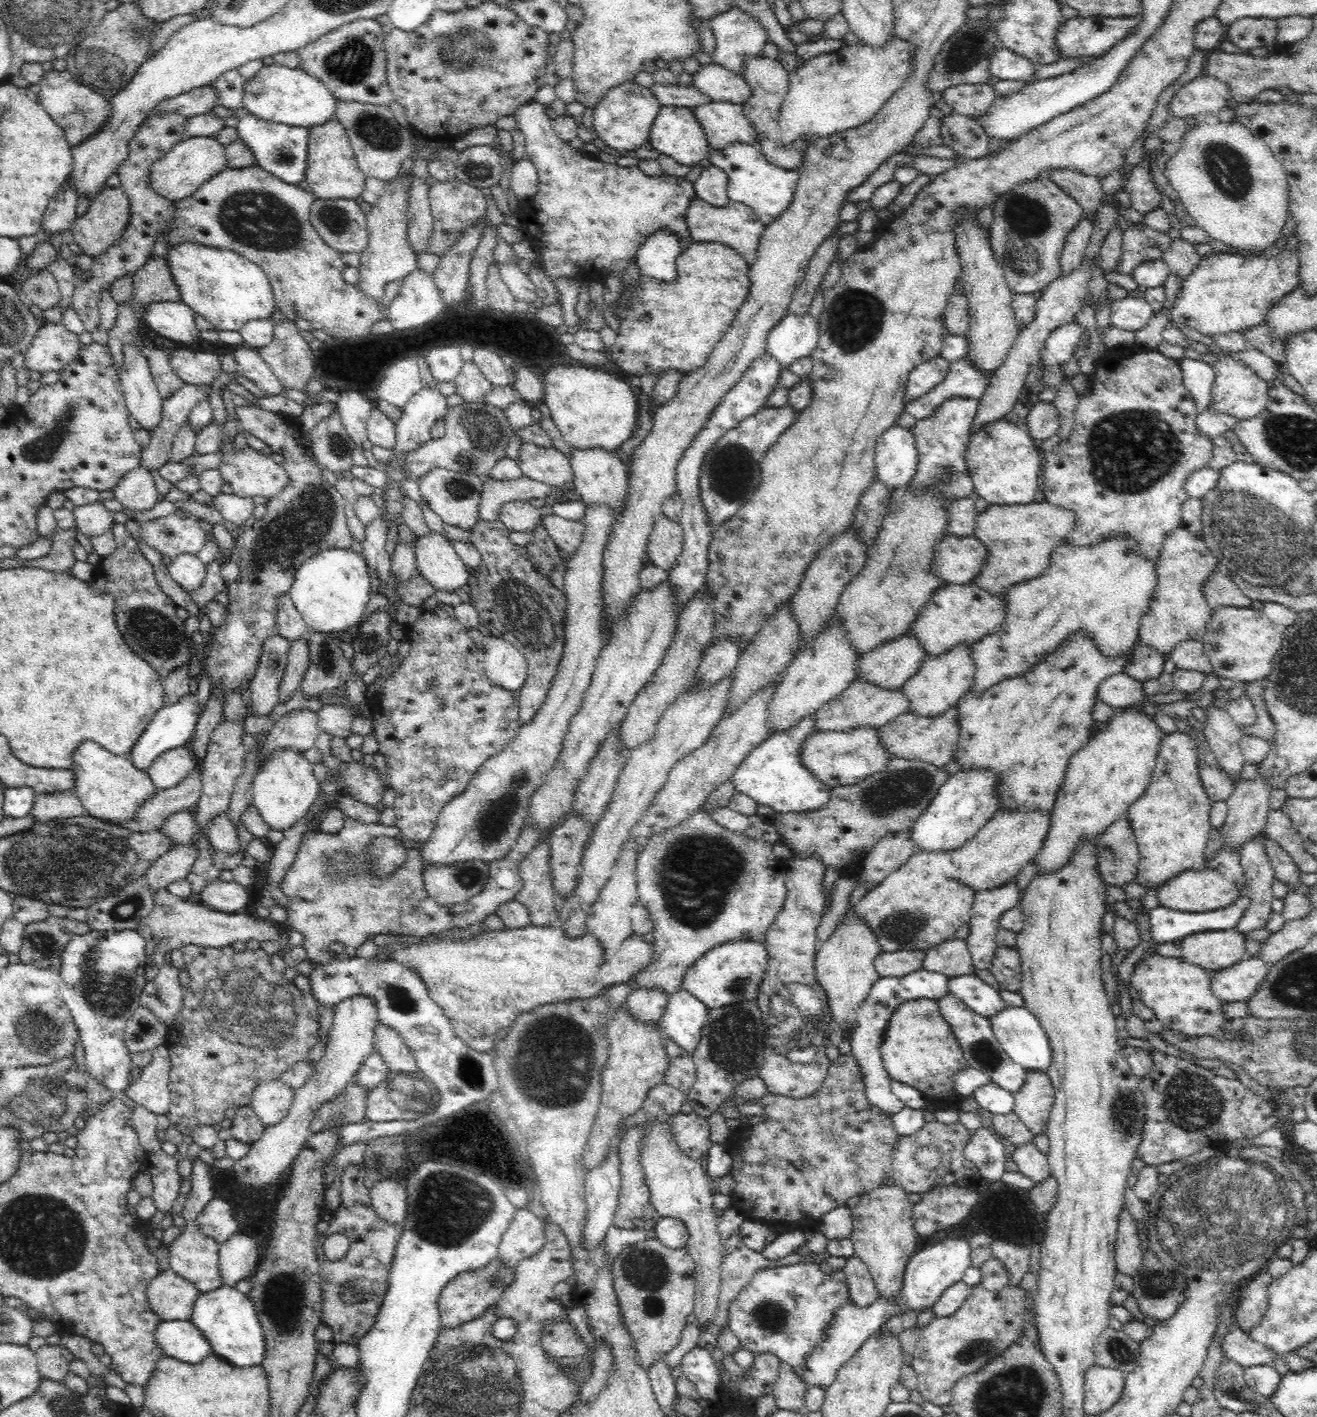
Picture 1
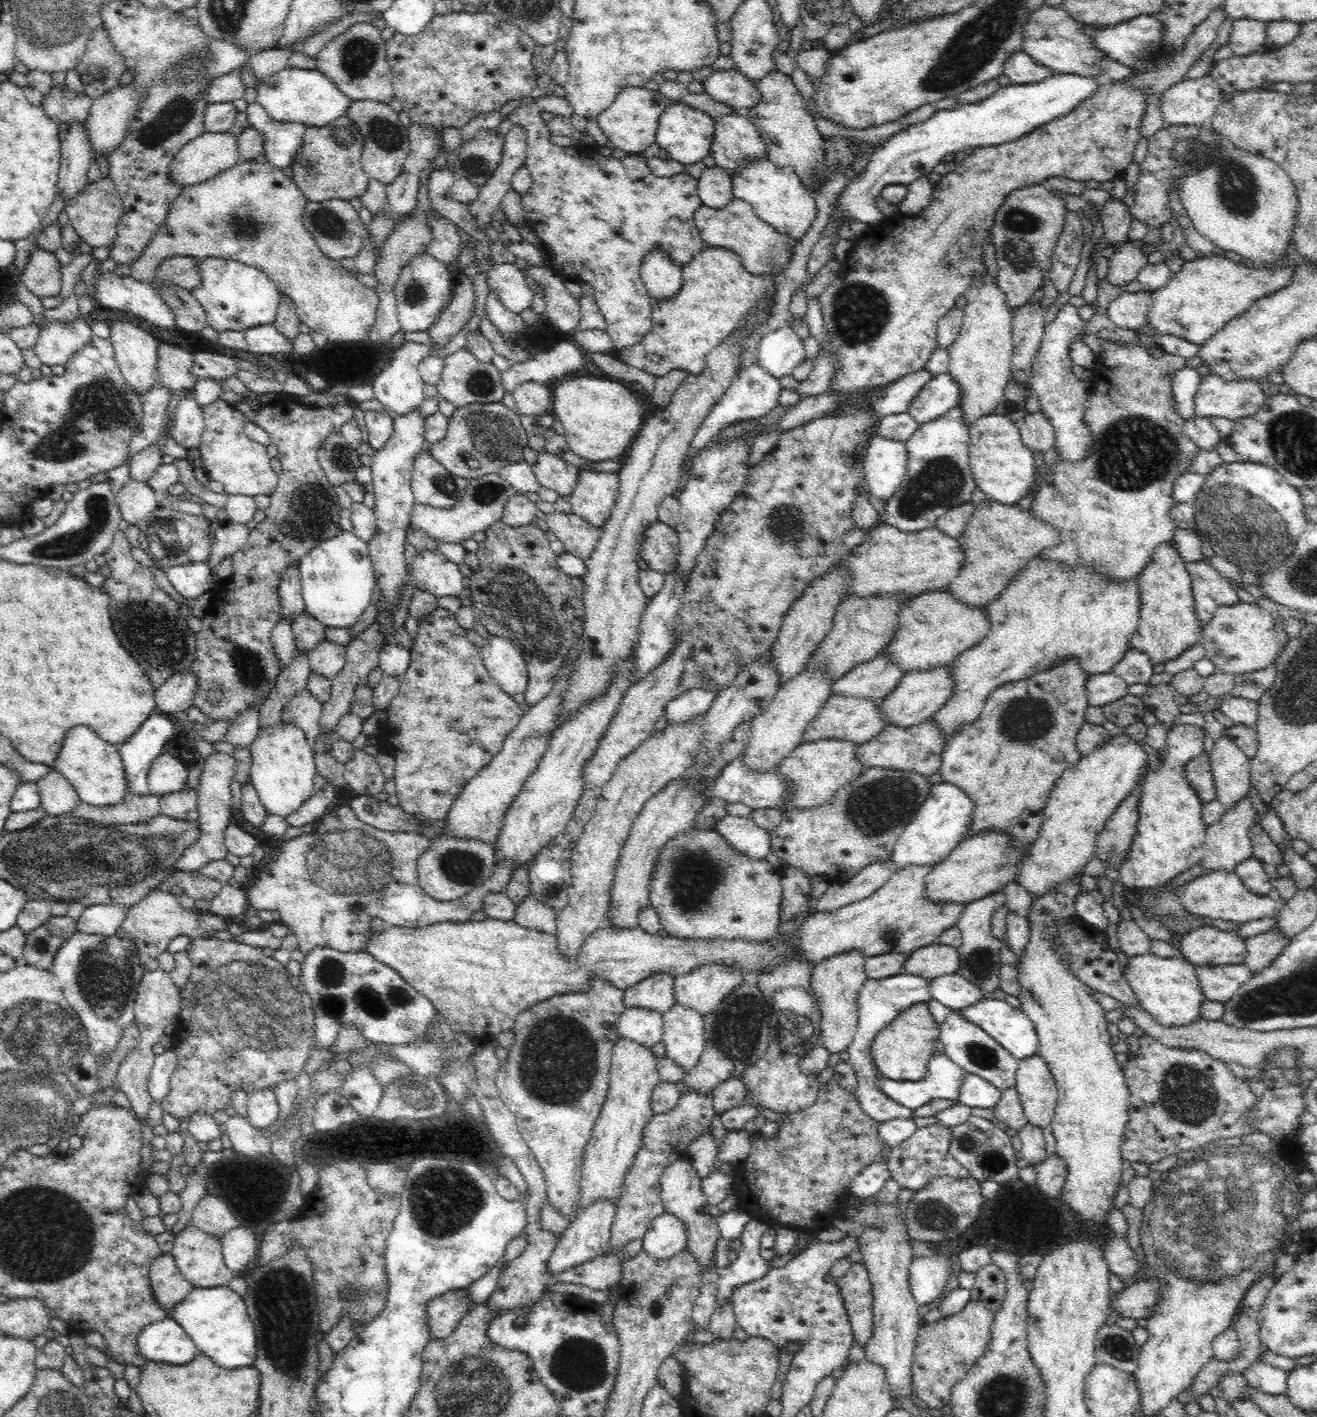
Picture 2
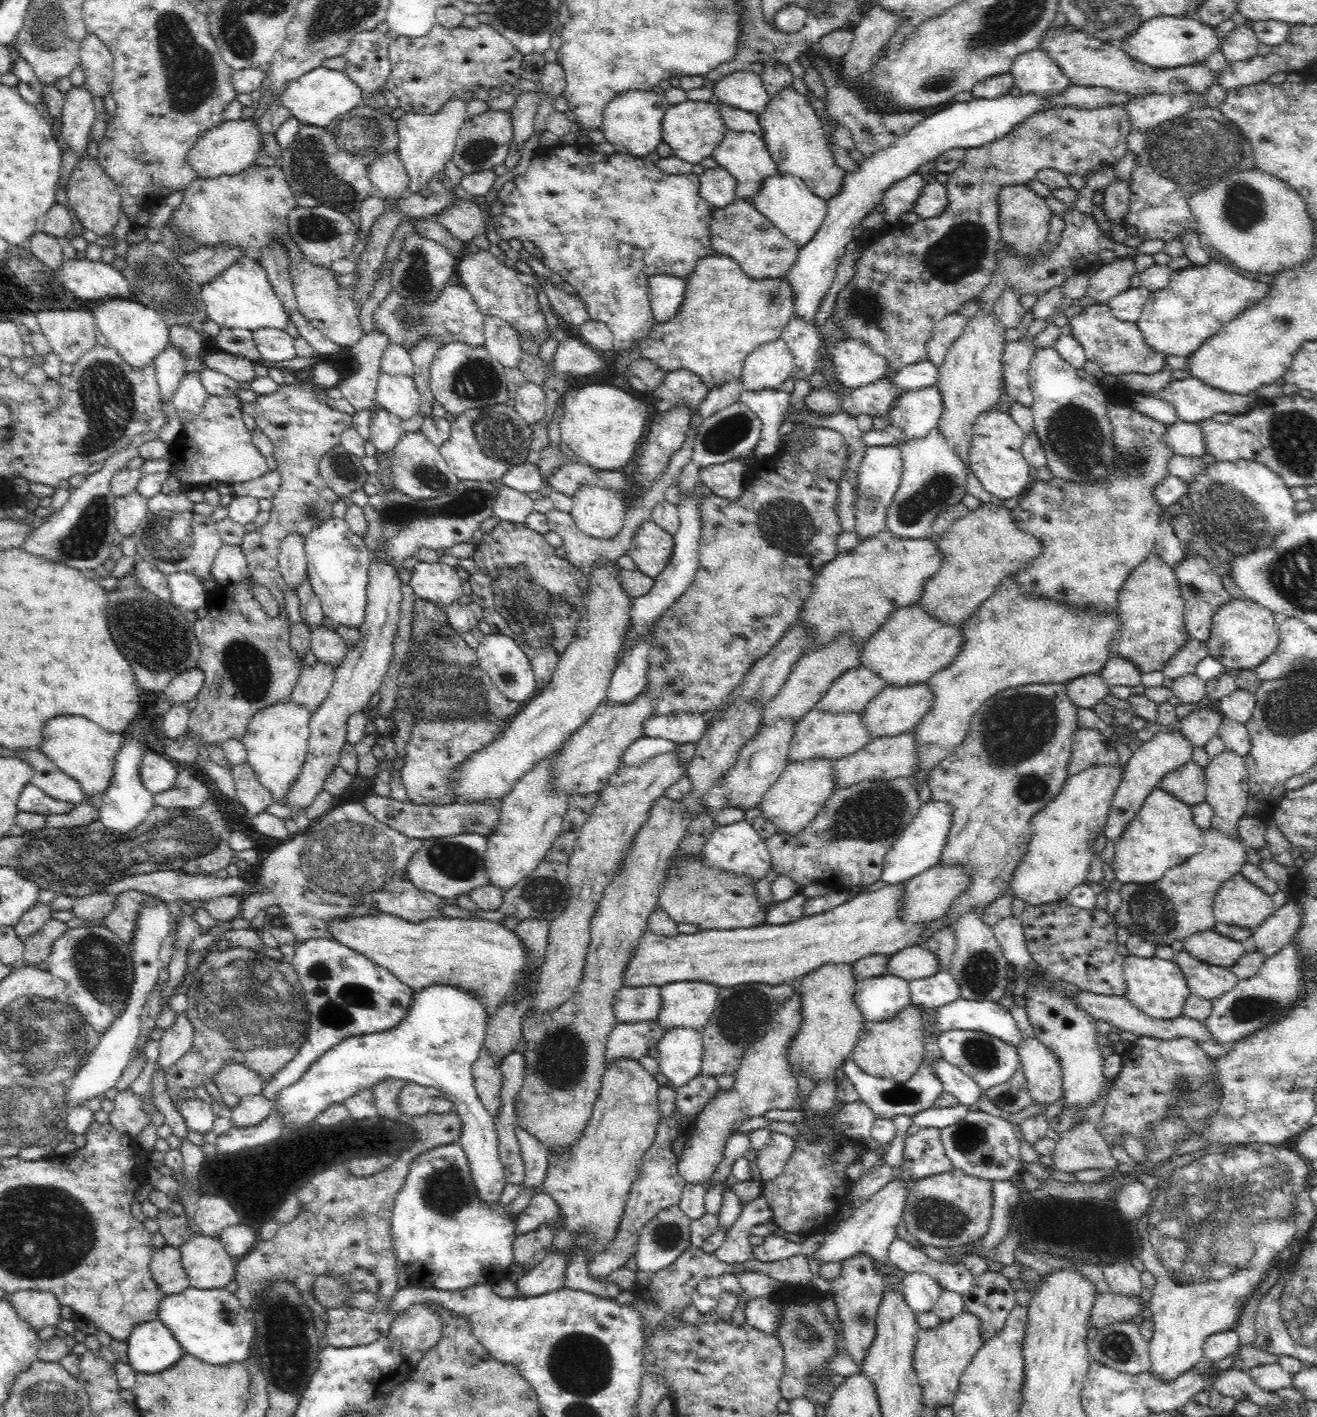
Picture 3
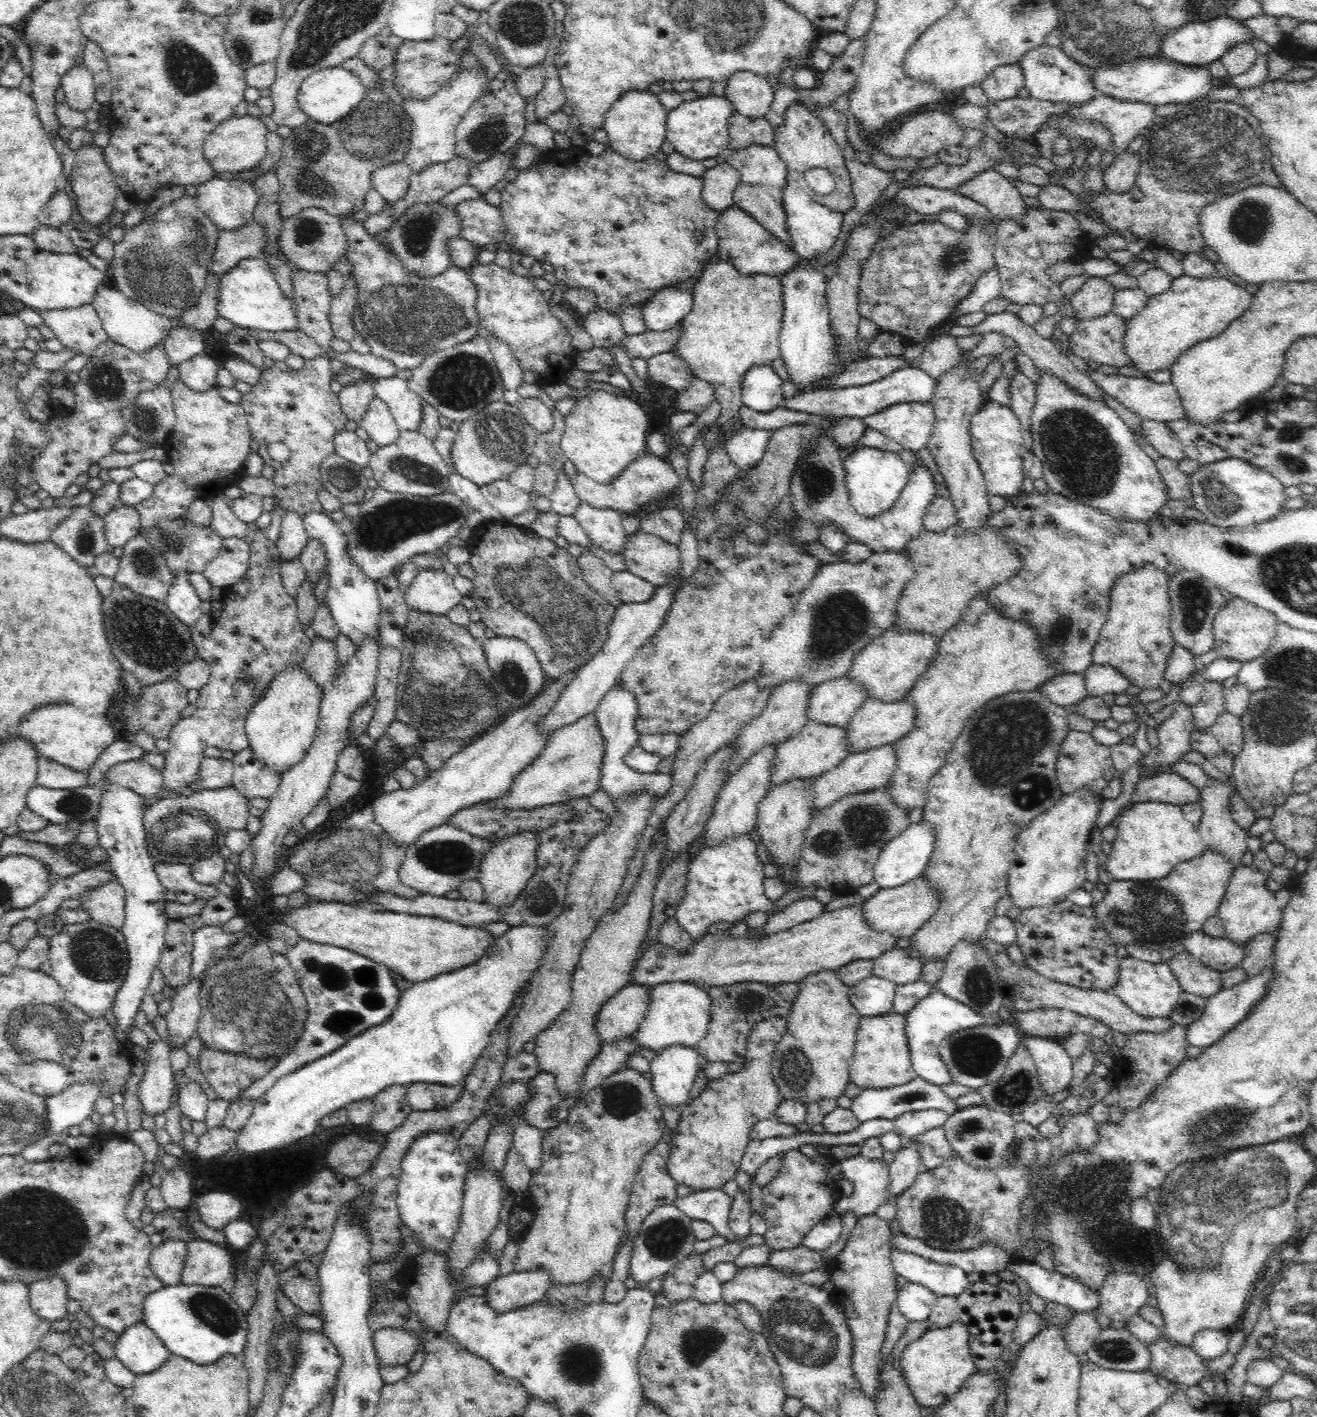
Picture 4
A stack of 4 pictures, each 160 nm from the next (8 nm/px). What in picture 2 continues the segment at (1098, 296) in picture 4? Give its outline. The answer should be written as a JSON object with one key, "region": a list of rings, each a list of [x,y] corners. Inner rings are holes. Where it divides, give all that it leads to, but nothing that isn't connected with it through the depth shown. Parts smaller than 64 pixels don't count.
{"region":[[[1127,243],[1109,258],[1110,266],[1104,281],[1124,288],[1137,279],[1137,275],[1146,264],[1147,256],[1143,254],[1141,249]]]}

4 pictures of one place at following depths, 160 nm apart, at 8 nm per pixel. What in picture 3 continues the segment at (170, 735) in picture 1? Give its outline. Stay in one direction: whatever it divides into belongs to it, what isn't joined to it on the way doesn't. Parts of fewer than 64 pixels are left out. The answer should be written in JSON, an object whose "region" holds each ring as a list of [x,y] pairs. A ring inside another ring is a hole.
{"region":[[[136,738],[125,739],[118,755],[115,757],[115,767],[111,784],[102,796],[97,796],[93,804],[98,809],[98,821],[112,832],[127,833],[135,829],[155,805],[153,795],[144,788],[139,776],[141,757],[148,749],[146,744]]]}

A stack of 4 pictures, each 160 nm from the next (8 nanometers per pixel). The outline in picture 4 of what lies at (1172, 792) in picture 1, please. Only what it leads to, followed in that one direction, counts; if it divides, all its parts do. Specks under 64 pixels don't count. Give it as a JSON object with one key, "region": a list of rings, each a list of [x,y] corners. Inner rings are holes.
{"region":[[[1204,680],[1201,683],[1202,698],[1198,704],[1192,707],[1194,725],[1196,729],[1209,729],[1219,718],[1219,714],[1225,712],[1225,688],[1219,680]],[[1160,801],[1130,804],[1118,815],[1115,828],[1112,852],[1104,864],[1112,879],[1135,882],[1162,879],[1176,865],[1194,860],[1204,852],[1196,826],[1184,818],[1180,805]]]}

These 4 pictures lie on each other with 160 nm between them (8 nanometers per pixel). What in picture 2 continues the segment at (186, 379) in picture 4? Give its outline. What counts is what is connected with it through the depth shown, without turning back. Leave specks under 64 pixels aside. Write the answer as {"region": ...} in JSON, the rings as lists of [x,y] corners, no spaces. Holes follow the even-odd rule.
{"region":[[[192,389],[182,390],[175,404],[175,417],[171,436],[186,449],[198,446],[200,436],[204,432],[205,420],[202,406],[197,404],[195,392]]]}

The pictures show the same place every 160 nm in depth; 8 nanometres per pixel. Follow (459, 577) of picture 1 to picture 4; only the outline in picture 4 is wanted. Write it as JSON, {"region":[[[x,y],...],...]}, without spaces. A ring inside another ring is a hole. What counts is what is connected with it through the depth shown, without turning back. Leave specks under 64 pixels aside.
{"region":[[[419,569],[404,592],[406,604],[422,613],[446,615],[463,597],[454,587],[452,579],[444,571]]]}

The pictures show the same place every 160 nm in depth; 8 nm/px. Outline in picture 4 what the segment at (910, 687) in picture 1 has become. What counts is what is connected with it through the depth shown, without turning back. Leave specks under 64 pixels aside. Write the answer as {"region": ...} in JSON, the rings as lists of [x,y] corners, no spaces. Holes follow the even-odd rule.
{"region":[[[867,698],[856,712],[852,721],[845,727],[848,756],[860,752],[868,752],[886,744],[895,743],[913,730],[917,710],[907,700],[900,699],[892,703]]]}

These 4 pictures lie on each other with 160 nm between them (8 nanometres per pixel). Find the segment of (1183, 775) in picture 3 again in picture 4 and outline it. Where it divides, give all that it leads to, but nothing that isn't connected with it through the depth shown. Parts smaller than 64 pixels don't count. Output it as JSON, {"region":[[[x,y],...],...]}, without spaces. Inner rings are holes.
{"region":[[[1158,774],[1153,778],[1140,778],[1130,804],[1160,801],[1173,805],[1198,802],[1199,792],[1178,774]]]}

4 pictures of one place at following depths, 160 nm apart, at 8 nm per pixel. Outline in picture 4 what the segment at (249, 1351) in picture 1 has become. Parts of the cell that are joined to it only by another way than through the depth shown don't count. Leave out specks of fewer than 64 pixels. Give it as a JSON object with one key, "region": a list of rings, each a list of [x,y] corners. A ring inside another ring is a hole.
{"region":[[[202,1285],[163,1286],[160,1290],[151,1292],[143,1301],[143,1319],[141,1323],[148,1326],[166,1346],[170,1354],[183,1356],[186,1360],[202,1365],[215,1363],[224,1355],[241,1357],[247,1342],[249,1325],[242,1309],[231,1299],[228,1292],[221,1287],[205,1287]]]}

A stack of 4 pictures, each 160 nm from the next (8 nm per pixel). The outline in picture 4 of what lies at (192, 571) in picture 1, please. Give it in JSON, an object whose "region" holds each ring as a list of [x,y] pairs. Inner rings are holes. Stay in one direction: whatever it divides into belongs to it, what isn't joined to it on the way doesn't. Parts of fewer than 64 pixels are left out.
{"region":[[[184,575],[176,576],[164,601],[170,612],[188,627],[190,634],[196,631],[195,624],[202,614],[201,600]]]}

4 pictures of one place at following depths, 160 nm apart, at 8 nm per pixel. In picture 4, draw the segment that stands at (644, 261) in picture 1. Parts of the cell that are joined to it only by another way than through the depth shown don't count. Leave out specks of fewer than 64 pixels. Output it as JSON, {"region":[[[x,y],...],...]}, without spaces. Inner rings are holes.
{"region":[[[664,286],[644,306],[644,323],[648,331],[664,332],[674,328],[693,308],[694,296],[686,286],[680,292]]]}

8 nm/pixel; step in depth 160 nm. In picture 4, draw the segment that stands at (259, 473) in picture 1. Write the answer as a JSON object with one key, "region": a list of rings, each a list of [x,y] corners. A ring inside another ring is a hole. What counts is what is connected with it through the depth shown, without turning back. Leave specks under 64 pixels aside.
{"region":[[[176,379],[171,389],[173,407],[177,416],[173,431],[169,434],[166,442],[168,461],[172,463],[174,474],[166,475],[158,484],[152,486],[152,494],[146,500],[142,500],[134,506],[139,513],[139,520],[142,530],[151,527],[160,521],[173,521],[178,518],[187,518],[188,507],[200,499],[212,502],[218,498],[224,489],[238,481],[243,475],[244,462],[250,454],[249,426],[244,409],[238,403],[226,401],[218,390],[211,387],[204,392],[192,390],[181,379]]]}

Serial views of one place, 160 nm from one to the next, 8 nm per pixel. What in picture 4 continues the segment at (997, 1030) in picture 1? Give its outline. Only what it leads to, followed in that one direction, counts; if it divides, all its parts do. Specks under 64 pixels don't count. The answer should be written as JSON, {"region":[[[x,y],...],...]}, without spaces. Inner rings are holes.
{"region":[[[938,990],[929,993],[925,998],[916,1000],[914,1006],[904,1013],[906,1024],[904,1024],[904,1035],[906,1035],[906,1044],[908,1052],[910,1052],[910,1060],[912,1068],[918,1077],[932,1084],[950,1084],[948,1068],[944,1067],[944,1063],[939,1058],[937,1048],[939,1043],[953,1032],[960,1030],[982,1026],[982,1024],[990,1024],[991,1026],[1000,1026],[1004,1022],[1000,1021],[998,1015],[988,1016],[987,1022],[984,1017],[980,1017],[974,1009],[956,1001],[948,996],[942,995]]]}

